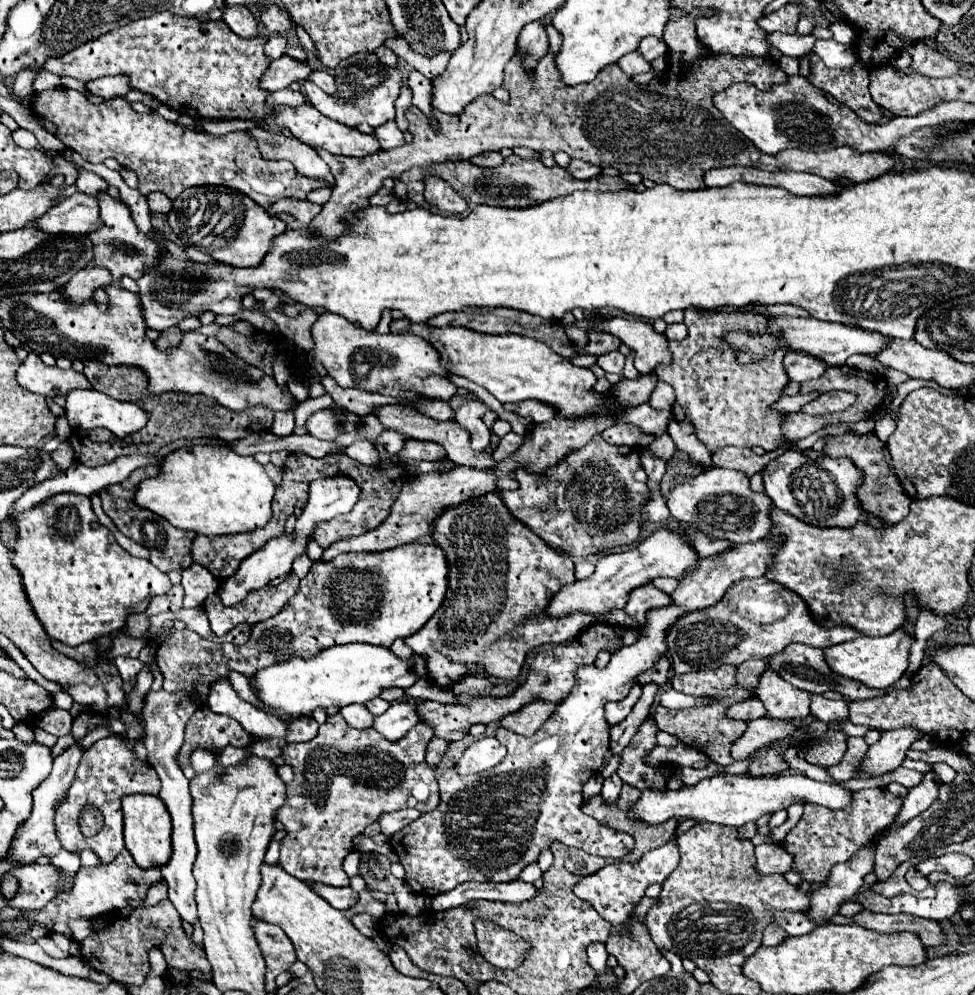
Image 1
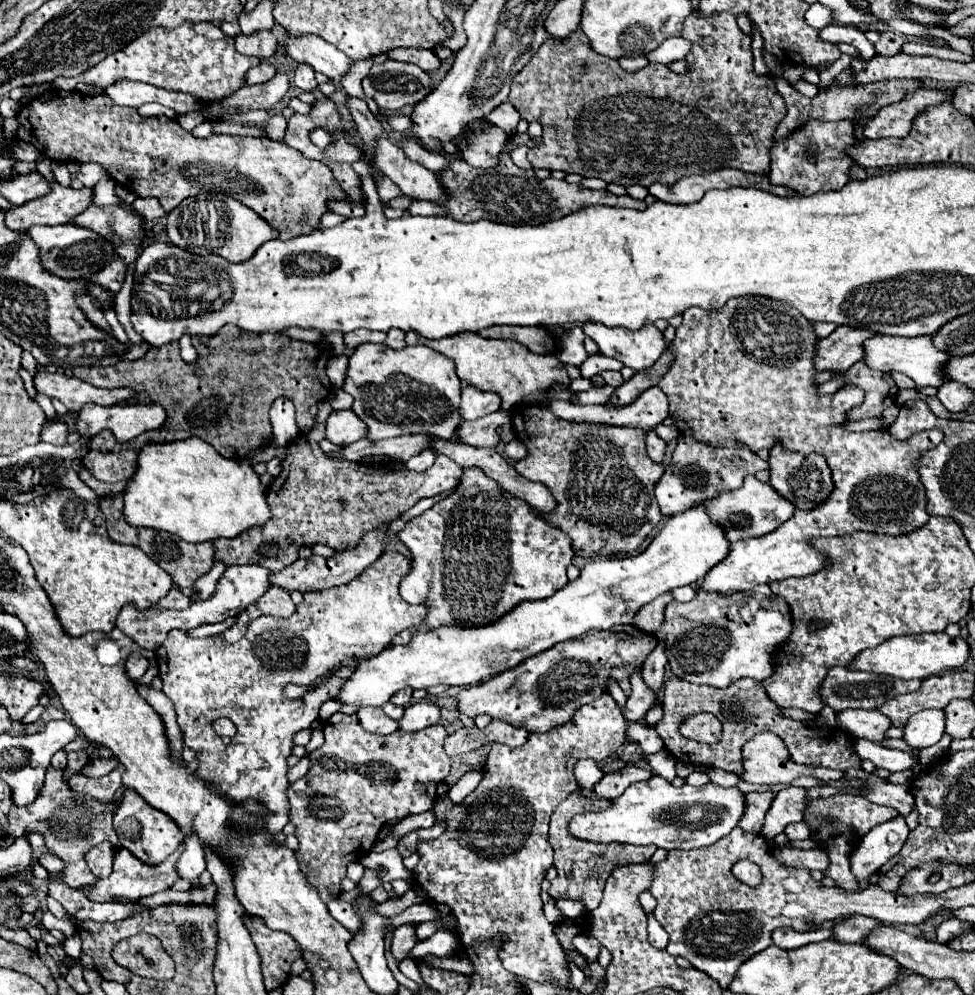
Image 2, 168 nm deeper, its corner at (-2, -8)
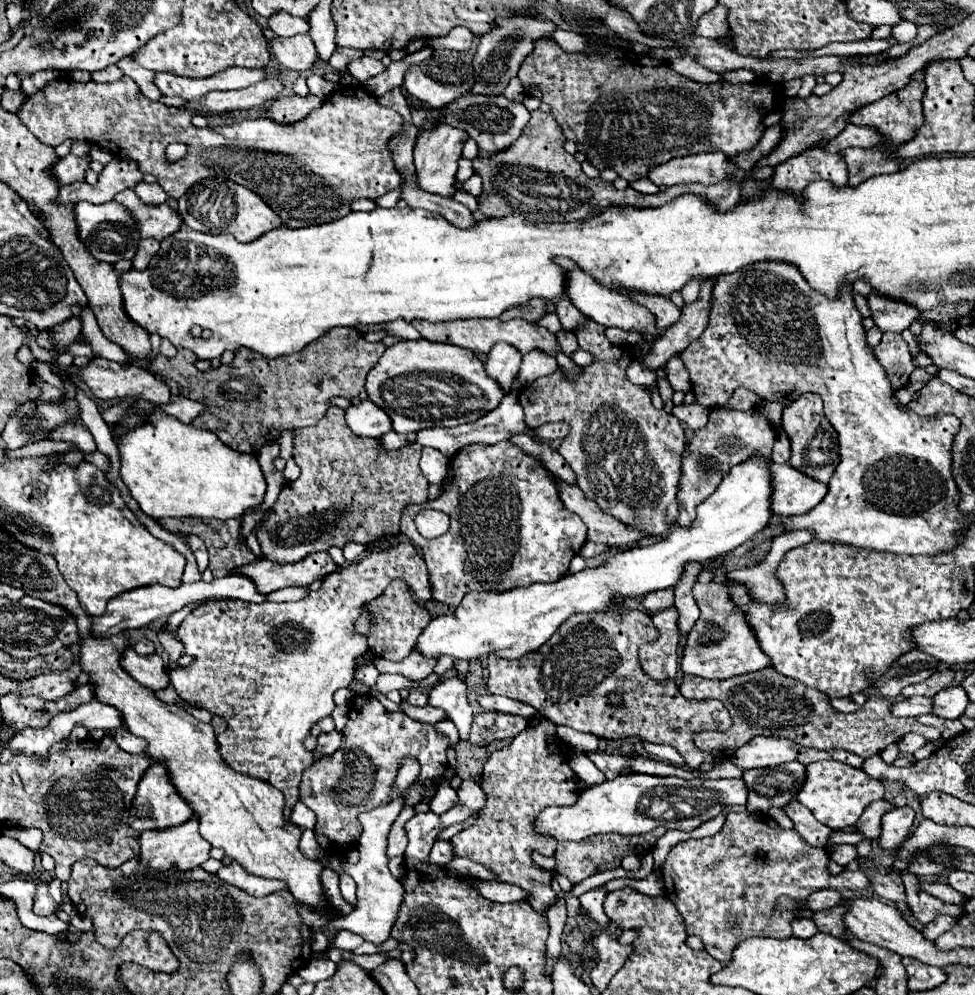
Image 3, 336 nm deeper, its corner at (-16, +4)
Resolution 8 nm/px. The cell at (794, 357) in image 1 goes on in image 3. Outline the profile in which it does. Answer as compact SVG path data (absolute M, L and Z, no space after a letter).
M870 294L868 304L872 310L872 320L882 332L902 332L920 316L920 312L912 310L912 306L892 302L892 298L880 298L880 294Z

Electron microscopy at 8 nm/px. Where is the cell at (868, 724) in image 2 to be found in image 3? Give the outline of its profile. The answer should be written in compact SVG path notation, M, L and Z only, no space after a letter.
M908 698L892 706L892 714L896 717L917 717L932 712L932 698Z

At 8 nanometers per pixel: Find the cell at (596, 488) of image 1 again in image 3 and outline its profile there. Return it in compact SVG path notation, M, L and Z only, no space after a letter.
M586 320L584 328L576 330L578 346L594 356L594 362L582 368L578 380L568 380L558 368L550 376L536 378L520 390L518 402L524 408L525 422L535 428L558 420L566 420L572 432L564 438L558 452L572 466L578 476L578 488L586 498L594 500L606 514L618 518L620 522L640 528L652 536L666 536L678 518L678 486L680 486L680 466L682 452L686 448L686 436L676 416L656 410L646 386L636 386L626 378L626 368L636 358L636 350L630 344L616 346L606 338L606 328Z

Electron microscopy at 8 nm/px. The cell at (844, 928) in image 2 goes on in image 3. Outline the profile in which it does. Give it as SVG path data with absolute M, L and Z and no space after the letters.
M834 906L834 908L826 908L826 910L820 910L820 912L814 912L810 918L816 922L816 928L820 932L840 938L844 934L844 930L846 930L846 926L840 922L842 914L844 914L844 908L842 906Z

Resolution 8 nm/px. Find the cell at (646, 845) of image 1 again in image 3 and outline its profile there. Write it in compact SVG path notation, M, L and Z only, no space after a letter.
M664 826L648 832L648 834L642 834L642 836L618 836L618 834L600 834L600 836L592 836L592 838L586 838L582 842L559 842L556 846L556 852L554 852L554 860L556 860L556 870L560 874L564 874L570 882L582 882L584 878L596 874L596 872L602 872L602 870L612 870L612 868L618 868L622 858L630 854L636 854L636 856L642 856L646 852L650 852L656 844L656 840L660 836L664 836L666 830Z

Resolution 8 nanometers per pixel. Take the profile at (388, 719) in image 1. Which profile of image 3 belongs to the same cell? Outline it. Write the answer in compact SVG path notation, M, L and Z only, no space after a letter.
M444 678L430 690L430 704L440 706L448 712L452 722L460 730L460 740L468 740L468 730L474 720L472 708L468 704L468 688L460 678Z

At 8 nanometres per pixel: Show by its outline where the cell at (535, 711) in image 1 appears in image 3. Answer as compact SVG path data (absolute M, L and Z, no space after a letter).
M480 712L470 730L470 742L476 746L488 746L494 740L514 738L528 726L528 720L516 714L504 712Z

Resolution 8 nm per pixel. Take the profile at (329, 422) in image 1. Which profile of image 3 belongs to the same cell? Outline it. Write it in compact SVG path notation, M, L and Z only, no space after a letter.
M362 400L360 404L350 406L346 410L346 422L358 436L380 438L392 430L392 420L388 418L388 414L370 400Z

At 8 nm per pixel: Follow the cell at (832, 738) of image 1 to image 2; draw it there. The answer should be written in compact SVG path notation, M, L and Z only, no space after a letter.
M764 732L758 734L754 738L750 738L750 742L744 744L744 774L742 780L750 782L750 784L758 784L758 786L772 786L772 784L790 784L794 778L800 776L812 776L818 780L840 780L842 772L838 770L830 770L830 768L814 768L814 766L802 766L802 764L794 764L788 754L786 748L780 740L774 740L774 734Z

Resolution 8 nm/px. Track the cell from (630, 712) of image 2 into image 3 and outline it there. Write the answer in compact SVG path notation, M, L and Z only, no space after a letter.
M672 606L668 610L658 610L652 620L660 632L660 638L652 644L640 648L640 664L654 680L674 678L678 670L678 610Z

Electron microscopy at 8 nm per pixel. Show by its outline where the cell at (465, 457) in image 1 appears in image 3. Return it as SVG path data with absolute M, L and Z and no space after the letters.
M562 480L560 482L560 498L564 502L564 506L578 514L582 518L582 522L588 526L588 540L594 544L608 544L608 546L628 546L632 542L638 542L642 538L646 538L648 534L644 534L642 530L624 526L622 522L616 522L616 518L604 514L600 510L600 506L596 506L596 502L584 498L582 490L578 486L570 486Z

